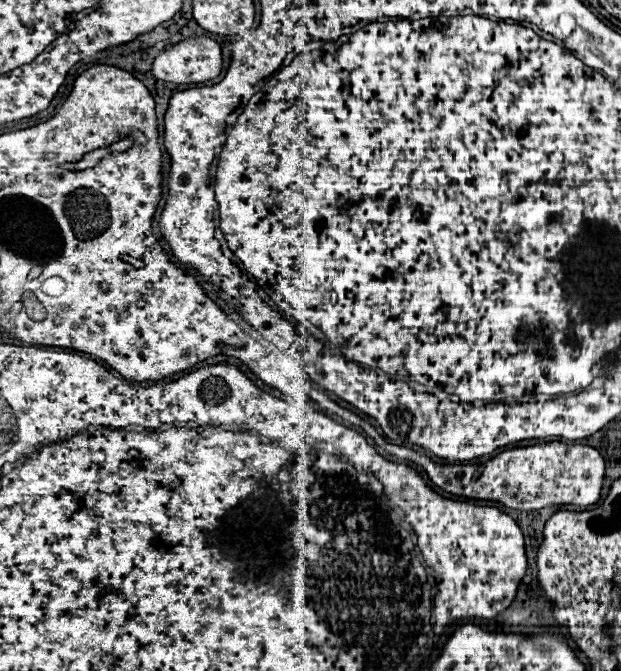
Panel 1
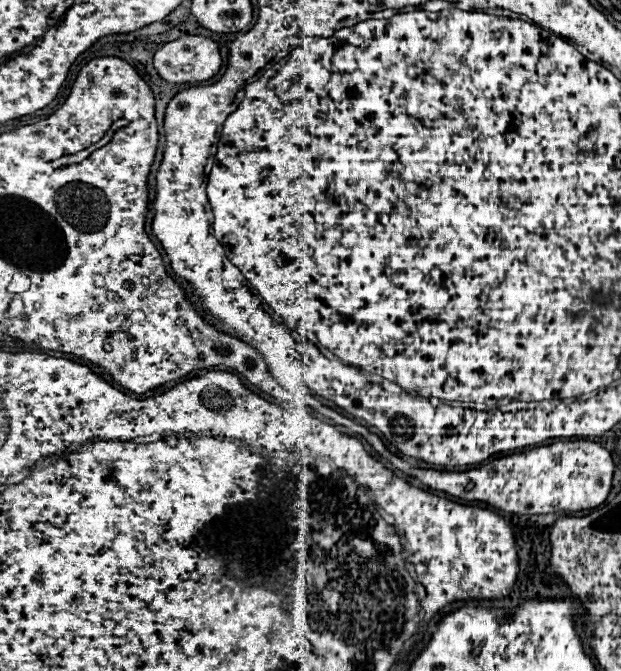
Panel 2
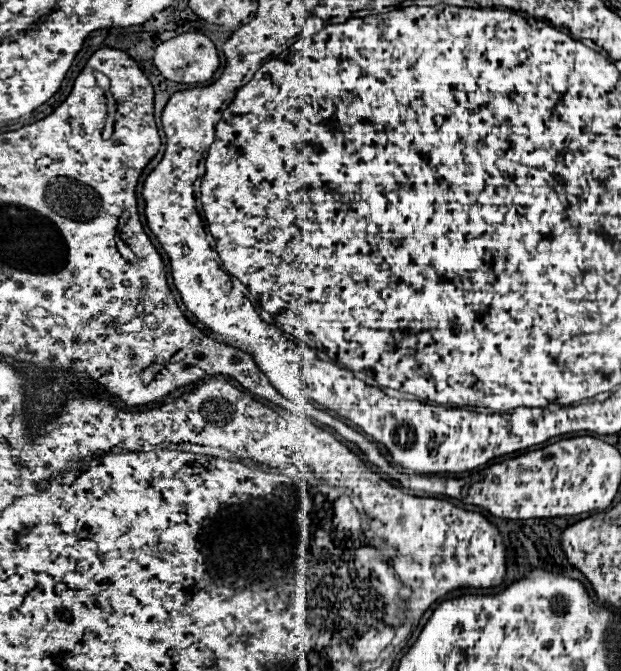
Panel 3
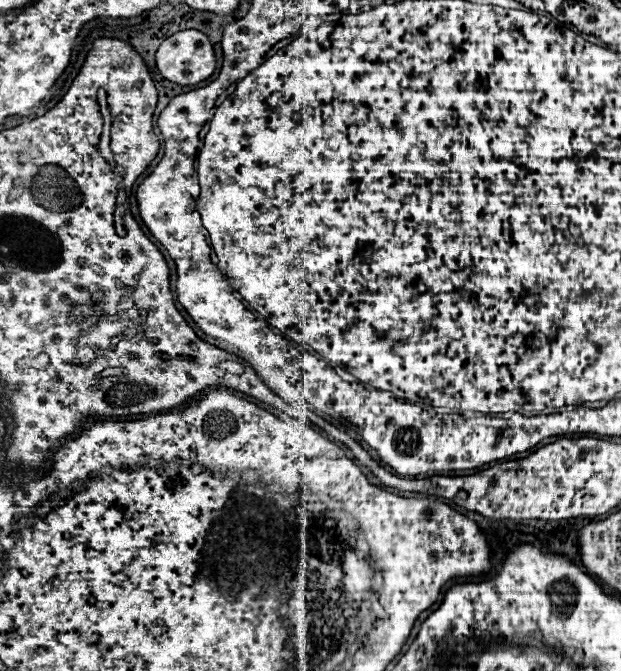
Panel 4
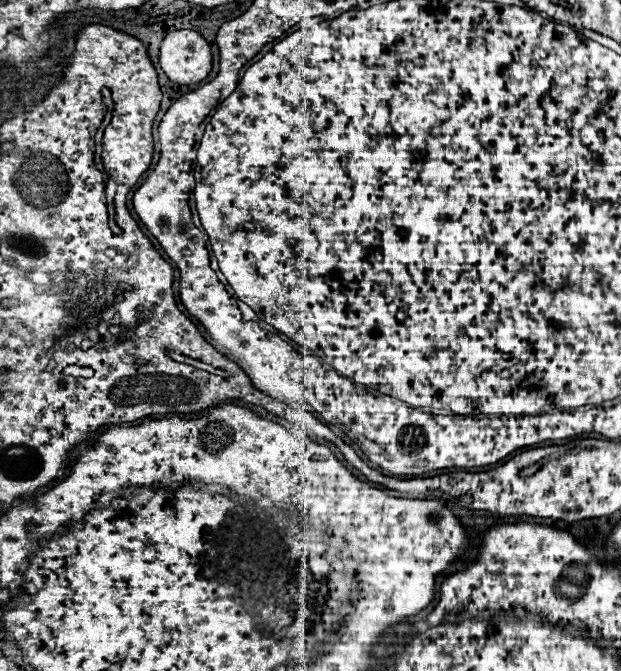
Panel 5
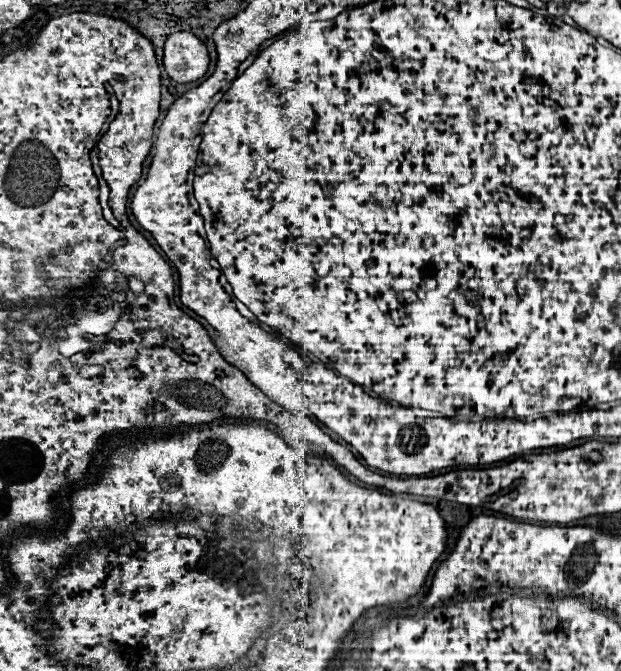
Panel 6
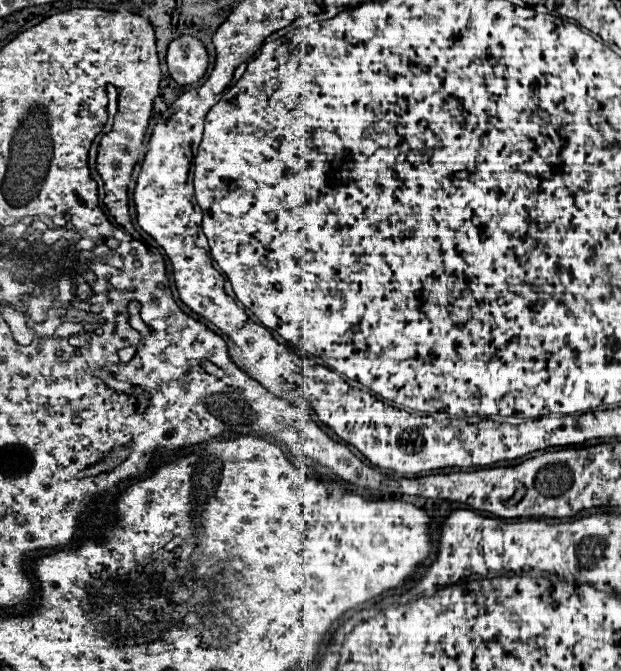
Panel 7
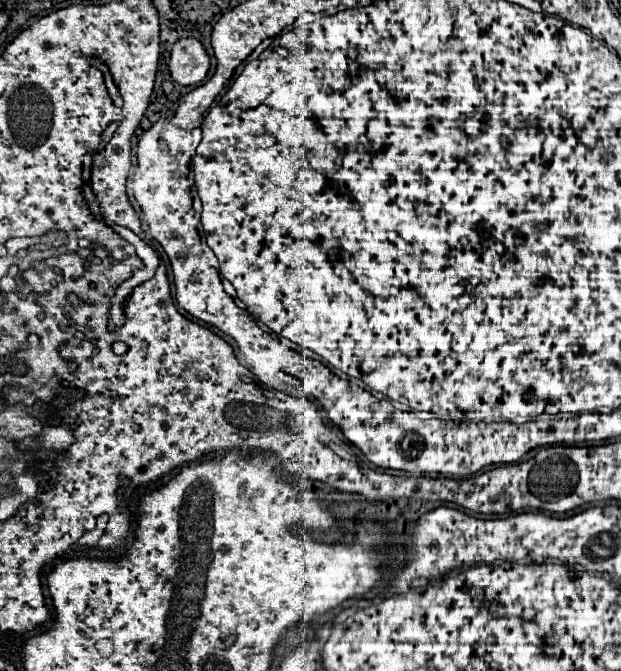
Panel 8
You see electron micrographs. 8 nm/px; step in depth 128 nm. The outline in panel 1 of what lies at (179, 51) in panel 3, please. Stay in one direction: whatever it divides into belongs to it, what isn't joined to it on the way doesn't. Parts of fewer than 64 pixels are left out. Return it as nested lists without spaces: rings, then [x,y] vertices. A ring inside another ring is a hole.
[[[188,38],[156,56],[152,74],[174,84],[206,82],[222,72],[220,44],[212,38]]]

